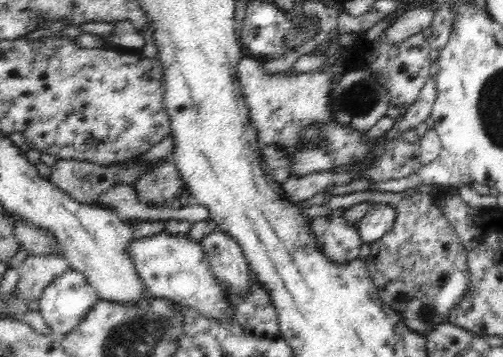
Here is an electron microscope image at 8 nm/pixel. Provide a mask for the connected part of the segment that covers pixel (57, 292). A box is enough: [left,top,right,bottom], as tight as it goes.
[38,267,99,336]

